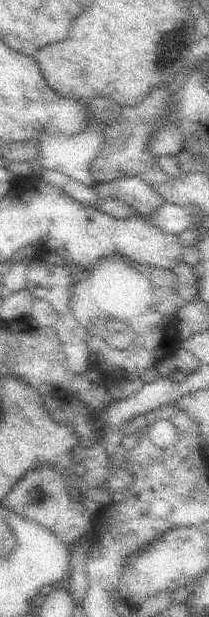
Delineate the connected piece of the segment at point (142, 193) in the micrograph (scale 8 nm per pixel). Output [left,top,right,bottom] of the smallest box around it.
[93,176,164,215]

